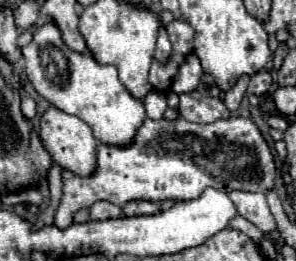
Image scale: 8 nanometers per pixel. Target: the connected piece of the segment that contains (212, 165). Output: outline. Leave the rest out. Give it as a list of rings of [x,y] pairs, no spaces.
[[[179,117],[175,121],[145,119],[141,129],[137,131],[135,139],[129,145],[125,145],[125,147],[103,145],[103,143],[97,145],[97,167],[89,177],[79,177],[71,171],[63,171],[63,197],[61,197],[61,205],[55,213],[55,225],[65,229],[67,225],[73,223],[73,215],[79,209],[91,207],[99,199],[105,199],[105,201],[111,201],[111,203],[123,207],[125,203],[135,201],[135,199],[187,201],[187,199],[199,197],[207,187],[213,187],[213,189],[219,189],[225,193],[229,193],[233,189],[267,193],[269,189],[273,189],[275,175],[277,173],[275,173],[275,163],[273,163],[269,145],[265,143],[263,135],[259,133],[257,125],[251,119],[229,117],[229,119],[219,119],[219,121],[207,123],[207,125],[191,123],[191,121],[185,121],[183,117]]]

